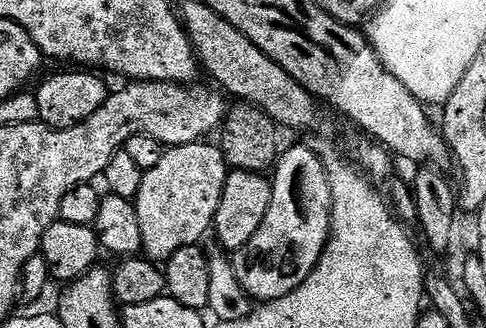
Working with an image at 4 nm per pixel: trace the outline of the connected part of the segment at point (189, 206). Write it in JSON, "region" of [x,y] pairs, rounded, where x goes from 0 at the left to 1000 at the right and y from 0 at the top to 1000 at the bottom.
{"region":[[[430,436],[364,442],[325,485],[325,509],[302,518],[276,628],[290,695],[294,780],[323,799],[344,796],[366,753],[412,747],[438,695],[449,619],[473,524],[457,460]]]}

